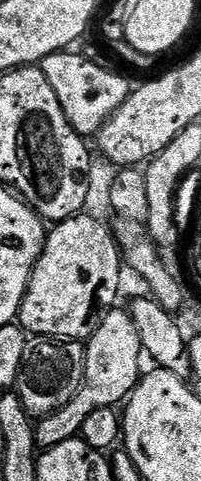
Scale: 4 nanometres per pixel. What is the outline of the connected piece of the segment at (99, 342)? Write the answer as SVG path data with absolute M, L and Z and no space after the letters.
M125 310L108 312L85 344L85 381L79 394L71 398L71 402L67 402L63 410L44 417L36 425L38 449L54 448L59 446L59 442L74 439L80 433L84 420L94 410L117 408L122 402L128 401L143 375L141 360L143 361L141 339L132 316Z

